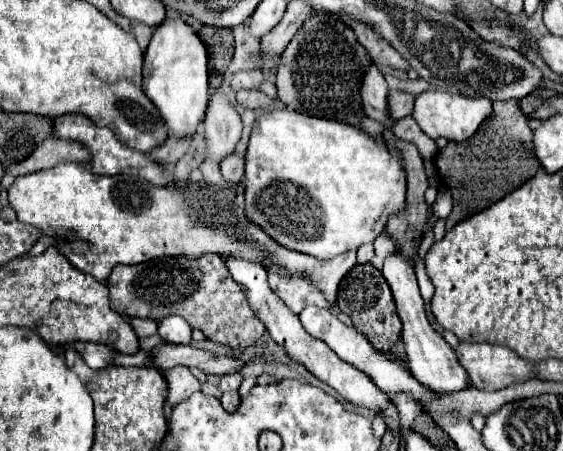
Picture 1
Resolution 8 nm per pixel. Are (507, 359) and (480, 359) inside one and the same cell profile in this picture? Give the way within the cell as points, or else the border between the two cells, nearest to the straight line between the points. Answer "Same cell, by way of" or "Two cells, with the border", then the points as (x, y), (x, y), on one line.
Same cell, by way of (493, 368)

